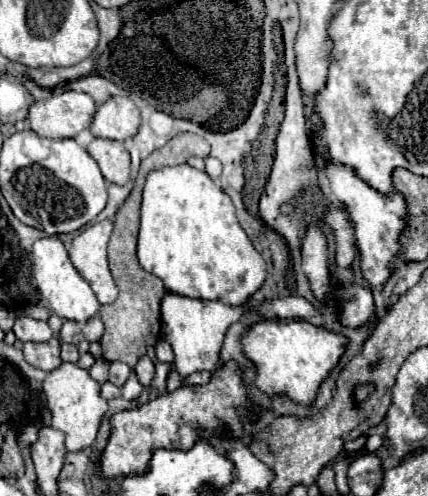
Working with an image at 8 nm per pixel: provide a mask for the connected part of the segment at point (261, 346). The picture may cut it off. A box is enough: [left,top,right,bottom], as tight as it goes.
[243,320,347,406]

